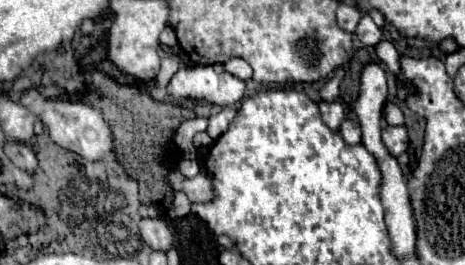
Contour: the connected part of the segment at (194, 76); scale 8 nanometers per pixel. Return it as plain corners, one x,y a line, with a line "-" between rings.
198,65
178,69
166,89
174,99
194,99
220,107
234,107
242,101
246,85
226,71
216,73
212,65

